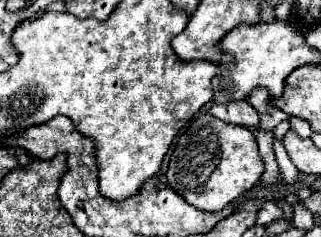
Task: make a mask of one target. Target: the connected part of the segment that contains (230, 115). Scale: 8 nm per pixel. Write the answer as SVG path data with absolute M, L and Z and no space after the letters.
M244 100L242 102L228 102L228 104L212 104L210 114L224 120L224 122L232 122L232 124L246 126L246 128L252 128L258 124L258 114Z

